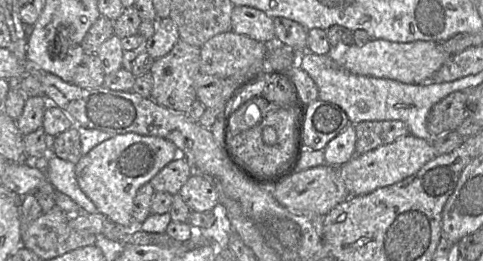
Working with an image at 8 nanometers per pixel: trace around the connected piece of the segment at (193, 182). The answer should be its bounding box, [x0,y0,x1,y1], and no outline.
[178,173,219,211]

